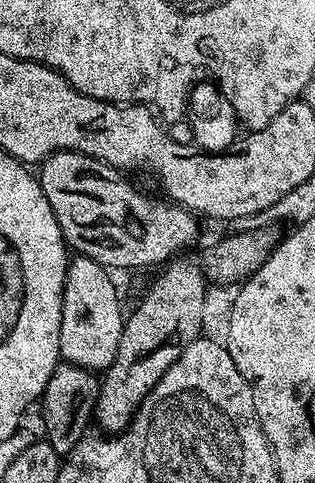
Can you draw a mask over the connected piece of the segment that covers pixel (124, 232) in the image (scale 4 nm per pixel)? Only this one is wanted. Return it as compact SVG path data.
M72 150L50 154L38 167L37 177L45 192L45 200L49 200L49 208L53 208L53 216L61 228L64 242L69 244L76 255L92 258L102 266L116 266L119 270L127 270L130 266L158 267L172 256L186 251L183 249L193 245L199 238L200 219L191 211L167 200L158 202L157 199L134 190L116 167L98 162L88 154L78 154Z

